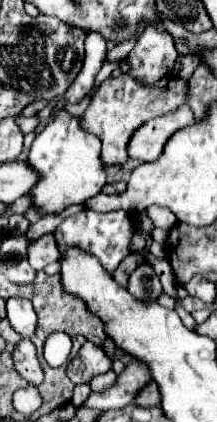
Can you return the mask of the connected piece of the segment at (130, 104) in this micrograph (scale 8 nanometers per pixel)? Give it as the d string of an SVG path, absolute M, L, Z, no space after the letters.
M120 74L118 78L110 76L100 84L98 92L90 100L86 112L82 114L82 126L102 140L102 162L106 166L124 164L128 160L128 142L132 134L144 122L162 116L170 110L176 110L178 106L186 104L186 100L188 100L188 82L172 74L160 78L154 84L142 84L130 74Z

